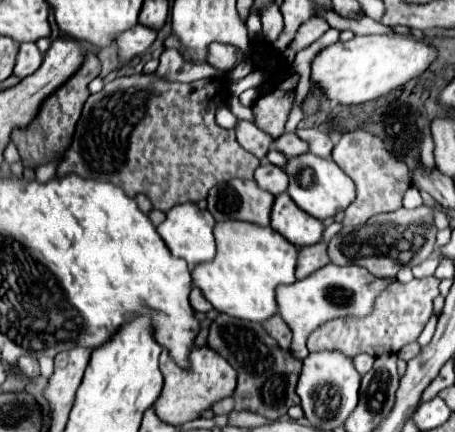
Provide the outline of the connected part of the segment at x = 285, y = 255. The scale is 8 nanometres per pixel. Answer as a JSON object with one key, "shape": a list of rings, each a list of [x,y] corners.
{"shape":[[[219,221],[215,225],[217,257],[197,265],[191,275],[203,297],[219,311],[243,321],[263,323],[277,313],[275,287],[293,283],[297,249],[271,227],[259,227],[245,221]]]}

